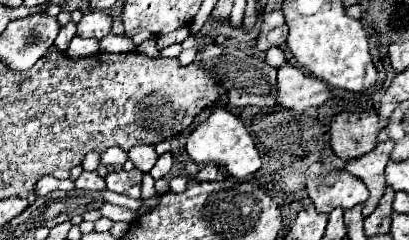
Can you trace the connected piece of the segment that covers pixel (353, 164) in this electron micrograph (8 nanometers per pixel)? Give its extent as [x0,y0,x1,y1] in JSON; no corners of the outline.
[347,141,393,217]

